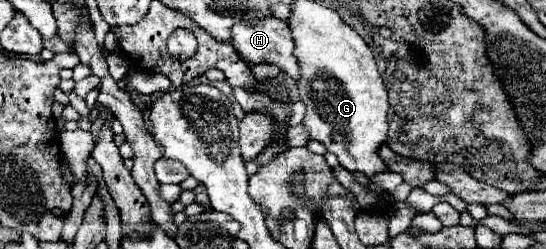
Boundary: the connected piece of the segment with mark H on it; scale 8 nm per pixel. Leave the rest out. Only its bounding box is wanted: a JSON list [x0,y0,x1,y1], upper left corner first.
[231,17,299,79]

